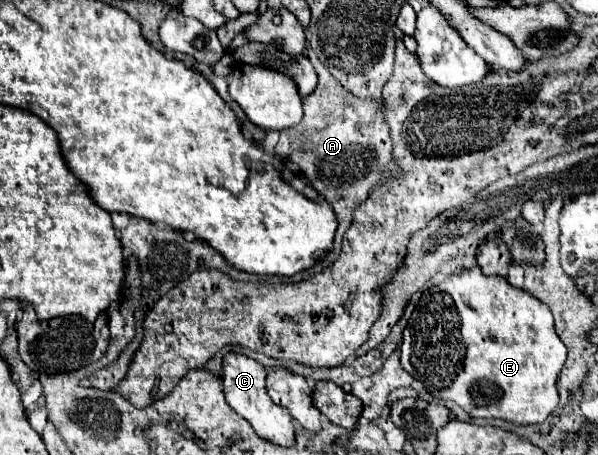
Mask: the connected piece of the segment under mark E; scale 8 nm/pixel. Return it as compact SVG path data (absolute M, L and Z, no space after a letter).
M475 266L471 270L463 270L459 274L453 274L445 282L441 282L437 286L431 286L423 292L417 308L413 310L413 314L411 314L405 330L403 330L403 344L401 344L399 350L401 350L403 370L407 370L415 380L421 380L425 384L425 388L435 398L453 400L465 412L477 414L479 418L501 418L501 420L509 420L509 422L515 422L515 424L539 424L539 422L545 422L547 416L559 404L559 394L557 394L555 382L557 382L557 376L559 376L559 372L563 368L563 362L567 358L567 350L565 350L565 344L557 338L557 334L553 330L553 314L551 314L549 306L545 306L539 298L533 298L529 292L511 286L507 282L507 278L503 278L503 276L485 276L479 266Z

